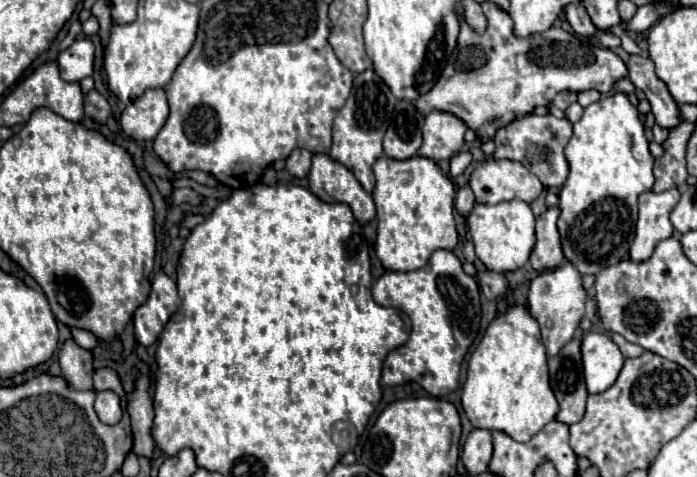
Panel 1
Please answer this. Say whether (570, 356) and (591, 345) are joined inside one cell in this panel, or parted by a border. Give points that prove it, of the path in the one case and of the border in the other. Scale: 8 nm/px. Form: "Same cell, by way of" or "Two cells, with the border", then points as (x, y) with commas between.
Two cells, with the border (580, 335), (580, 338), (582, 340), (581, 352), (582, 363), (584, 368), (584, 379), (589, 394)

